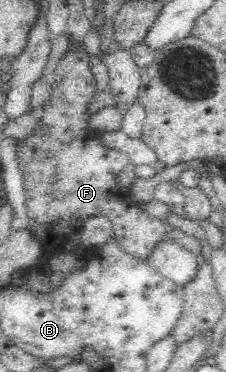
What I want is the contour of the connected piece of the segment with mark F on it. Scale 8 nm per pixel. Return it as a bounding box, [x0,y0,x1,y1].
[16,42,200,260]

